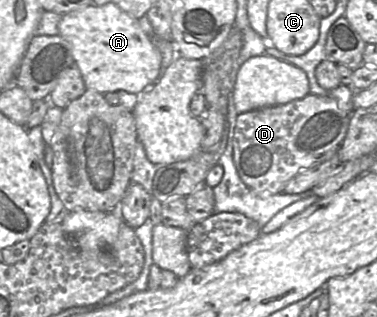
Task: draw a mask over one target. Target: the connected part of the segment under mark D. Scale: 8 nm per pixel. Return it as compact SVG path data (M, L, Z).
M310 93L286 104L238 114L233 161L240 179L255 192L283 193L287 182L299 172L337 154L350 118L333 98Z

